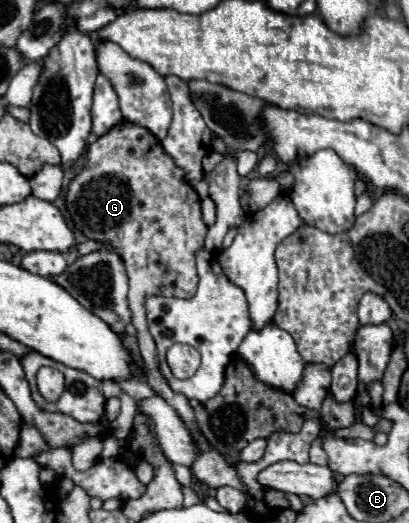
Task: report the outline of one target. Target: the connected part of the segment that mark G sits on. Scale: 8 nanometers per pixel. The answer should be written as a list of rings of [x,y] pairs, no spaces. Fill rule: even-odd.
[[[124,120],[88,146],[82,172],[68,184],[66,208],[76,230],[116,252],[126,266],[130,286],[128,306],[132,312],[132,324],[136,326],[146,380],[194,432],[200,454],[190,466],[192,474],[212,488],[234,486],[244,490],[236,470],[230,468],[226,460],[222,460],[222,456],[208,444],[208,440],[198,434],[194,408],[188,404],[188,398],[174,392],[168,380],[162,376],[158,350],[146,322],[144,304],[148,296],[192,298],[198,286],[194,256],[204,246],[208,226],[202,220],[200,198],[194,186],[186,180],[184,170],[176,166],[176,162],[162,148],[160,140],[148,128]]]

